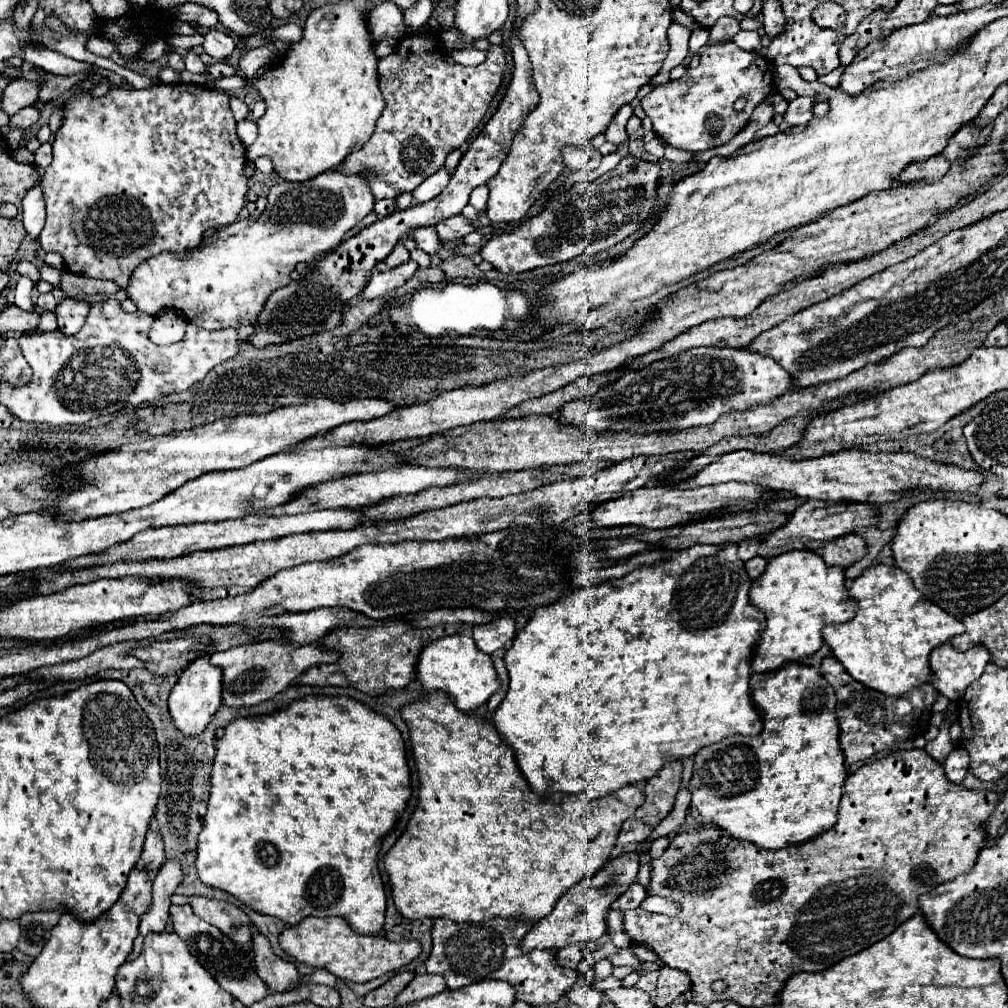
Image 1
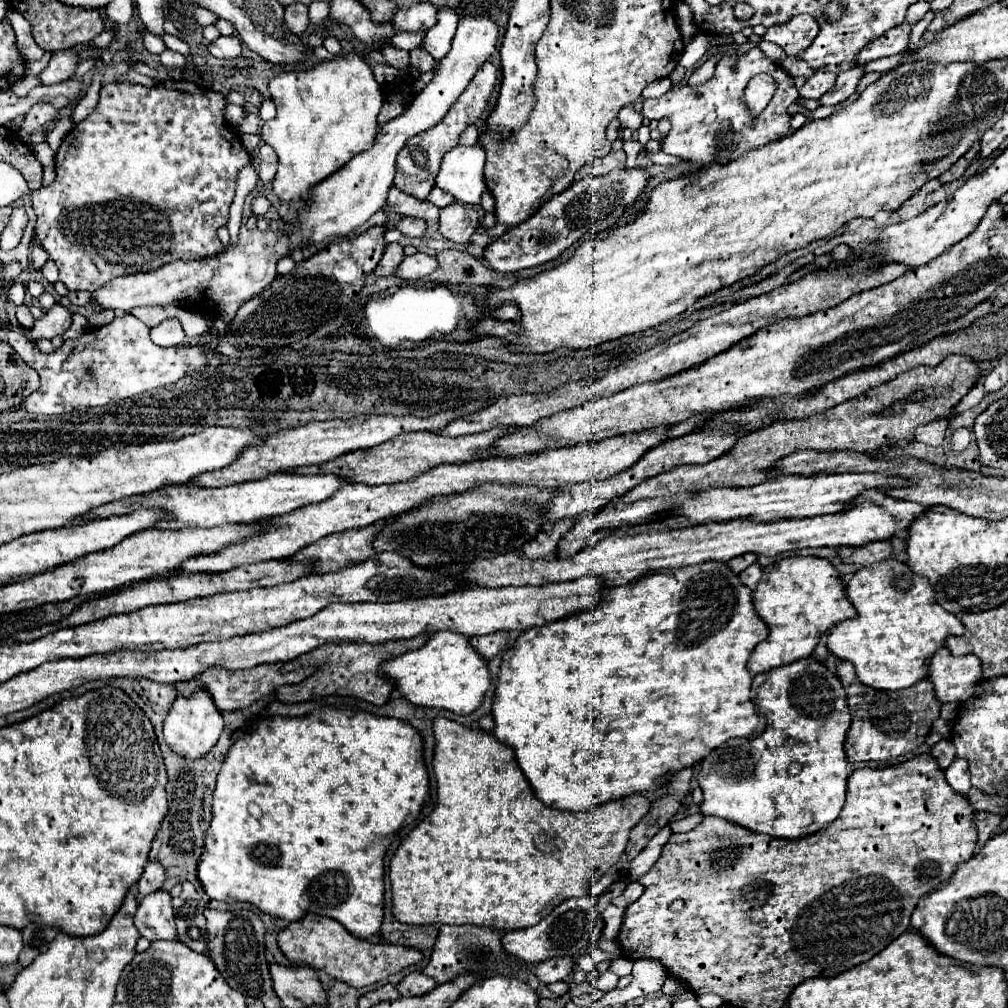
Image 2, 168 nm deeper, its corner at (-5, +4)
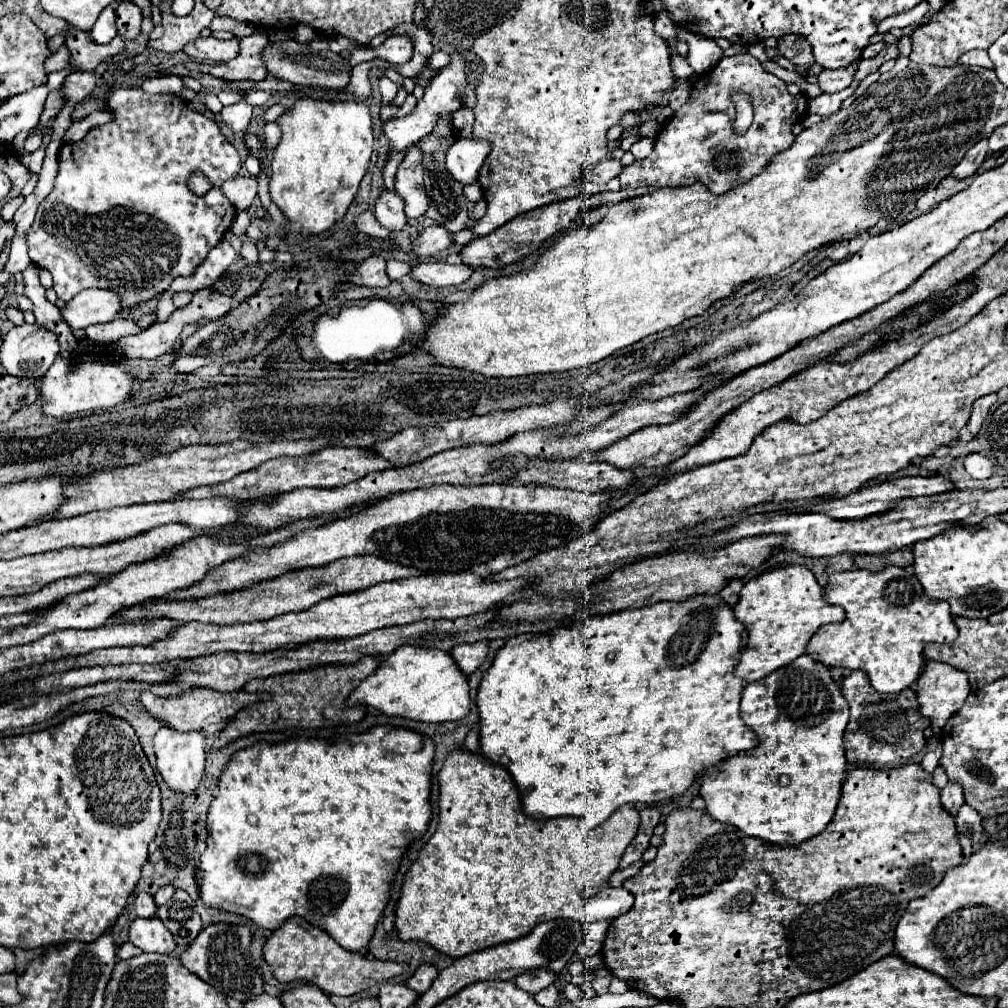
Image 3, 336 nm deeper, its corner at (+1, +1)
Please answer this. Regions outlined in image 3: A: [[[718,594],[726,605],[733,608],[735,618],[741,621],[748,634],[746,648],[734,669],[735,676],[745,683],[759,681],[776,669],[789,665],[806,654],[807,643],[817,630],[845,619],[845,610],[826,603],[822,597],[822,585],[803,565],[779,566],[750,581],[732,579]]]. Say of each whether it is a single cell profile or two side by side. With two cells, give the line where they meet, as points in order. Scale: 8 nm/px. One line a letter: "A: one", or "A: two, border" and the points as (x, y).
A: two, border (745, 581), (738, 591), (738, 598), (733, 607)

